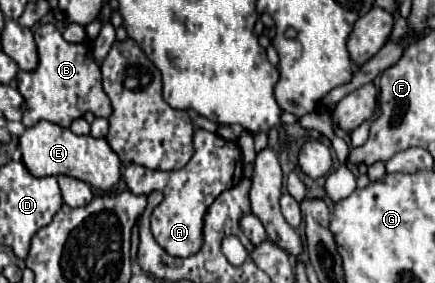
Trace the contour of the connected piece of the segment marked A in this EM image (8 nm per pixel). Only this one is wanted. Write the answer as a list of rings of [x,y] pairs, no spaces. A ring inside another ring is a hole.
[[[195,130],[195,154],[181,170],[149,170],[139,164],[127,164],[123,178],[133,194],[151,194],[153,190],[163,192],[163,202],[151,214],[153,238],[171,256],[187,258],[195,254],[203,244],[203,216],[213,200],[235,186],[235,158],[237,158],[237,184],[243,178],[243,156],[237,142],[225,140],[219,134],[207,130]]]

